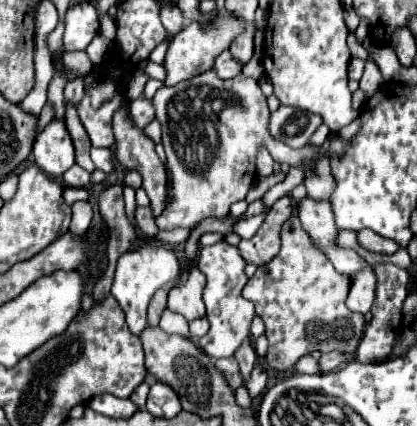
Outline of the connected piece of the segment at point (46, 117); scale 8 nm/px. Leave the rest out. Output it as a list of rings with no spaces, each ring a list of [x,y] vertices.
[[[46,102],[37,122],[36,136],[53,120],[54,110],[49,102]]]

